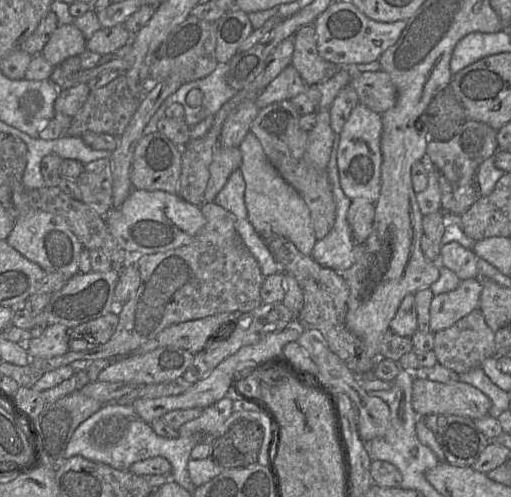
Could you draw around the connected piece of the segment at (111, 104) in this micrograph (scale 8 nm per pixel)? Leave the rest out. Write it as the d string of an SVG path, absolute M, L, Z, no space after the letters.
M124 74L109 82L107 85L90 90L82 108L72 117L69 128L64 135L82 137L87 132L107 133L121 136L133 117L139 101L132 95Z

